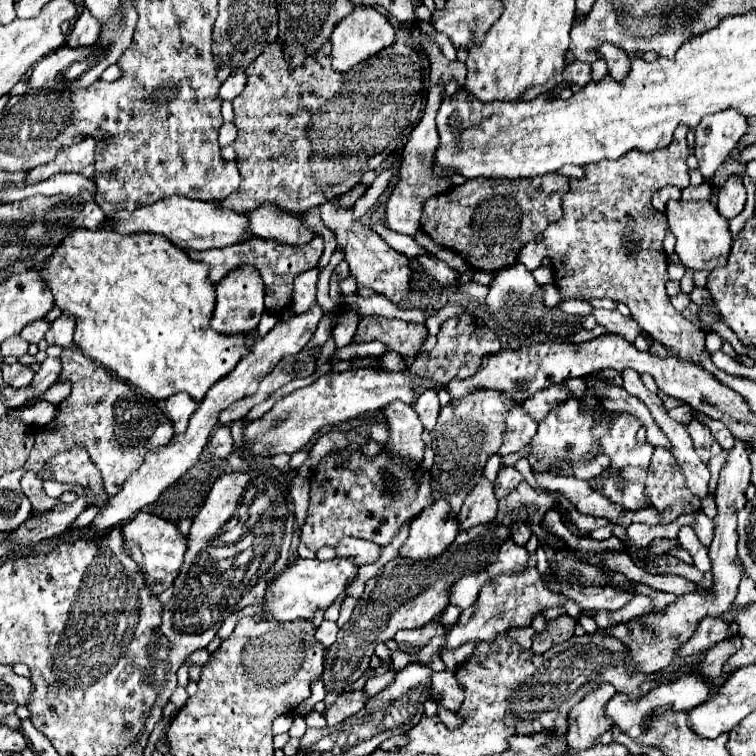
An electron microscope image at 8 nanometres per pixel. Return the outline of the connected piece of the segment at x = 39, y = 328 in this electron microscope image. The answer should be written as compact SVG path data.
M36 320L36 322L28 324L28 326L24 326L24 330L20 332L20 336L26 342L30 342L30 344L38 344L44 338L44 334L46 334L48 328L50 328L50 322L48 320Z

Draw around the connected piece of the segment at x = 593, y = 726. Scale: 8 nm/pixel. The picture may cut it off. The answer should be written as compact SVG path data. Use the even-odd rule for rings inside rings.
M600 684L596 692L588 692L588 696L572 708L572 724L568 726L566 740L570 746L568 754L578 754L590 746L594 740L608 728L604 706L614 696L614 688L610 684Z

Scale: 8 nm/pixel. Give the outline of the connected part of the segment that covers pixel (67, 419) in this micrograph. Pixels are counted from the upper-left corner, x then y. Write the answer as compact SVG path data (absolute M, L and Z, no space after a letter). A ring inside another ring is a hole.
M70 346L62 352L62 374L72 382L72 394L58 406L56 418L42 426L35 435L35 444L26 460L26 470L44 472L44 464L58 452L70 450L76 444L86 446L96 468L102 472L104 486L114 496L124 480L144 462L146 452L156 450L170 442L174 436L170 420L156 406L156 402L130 392L130 384L110 374L104 366L84 356L78 348Z

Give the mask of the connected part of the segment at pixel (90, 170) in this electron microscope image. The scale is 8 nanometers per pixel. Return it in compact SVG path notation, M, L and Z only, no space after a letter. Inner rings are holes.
M88 136L82 142L62 150L56 156L56 160L28 170L28 176L26 176L28 184L34 184L36 180L46 180L48 176L54 176L56 172L80 172L82 176L88 176L92 180L94 178L96 144L100 144L100 142L94 140L92 136Z

